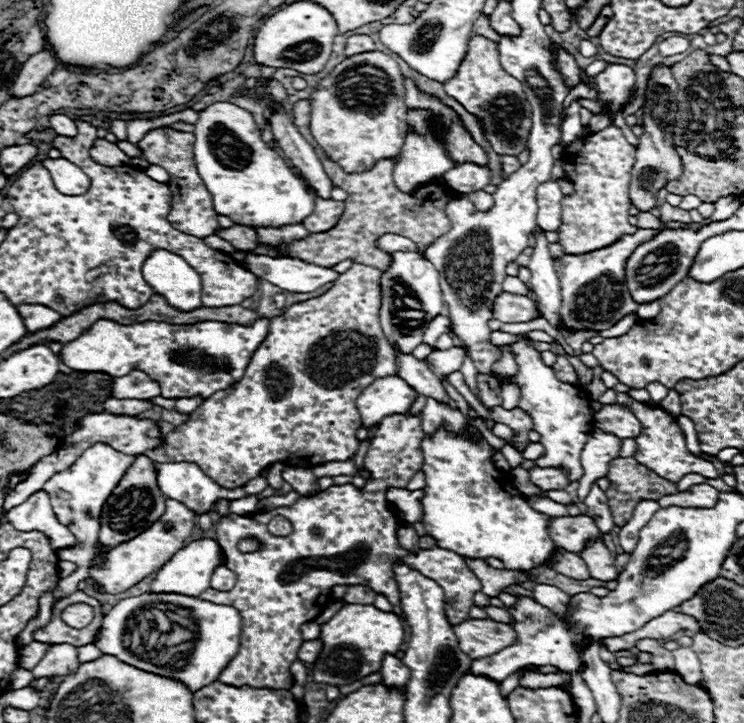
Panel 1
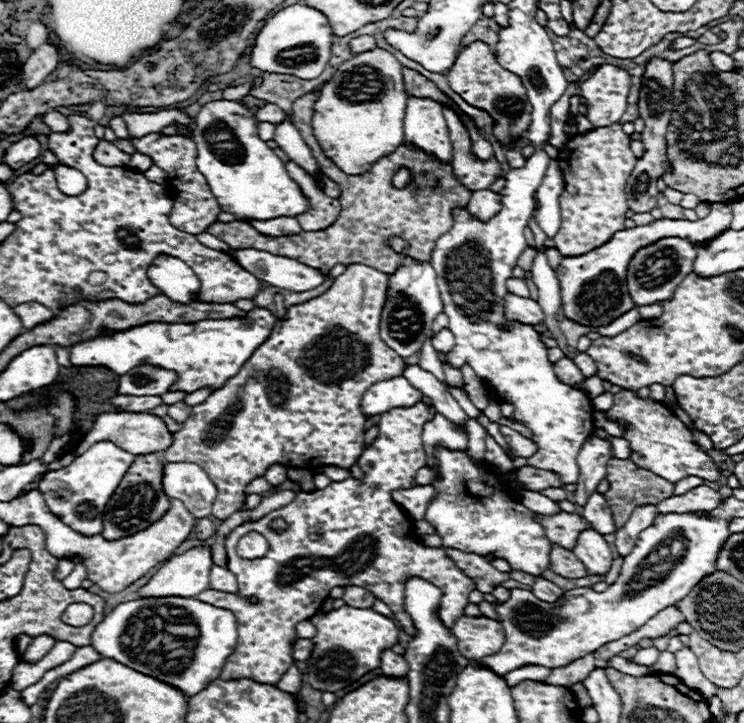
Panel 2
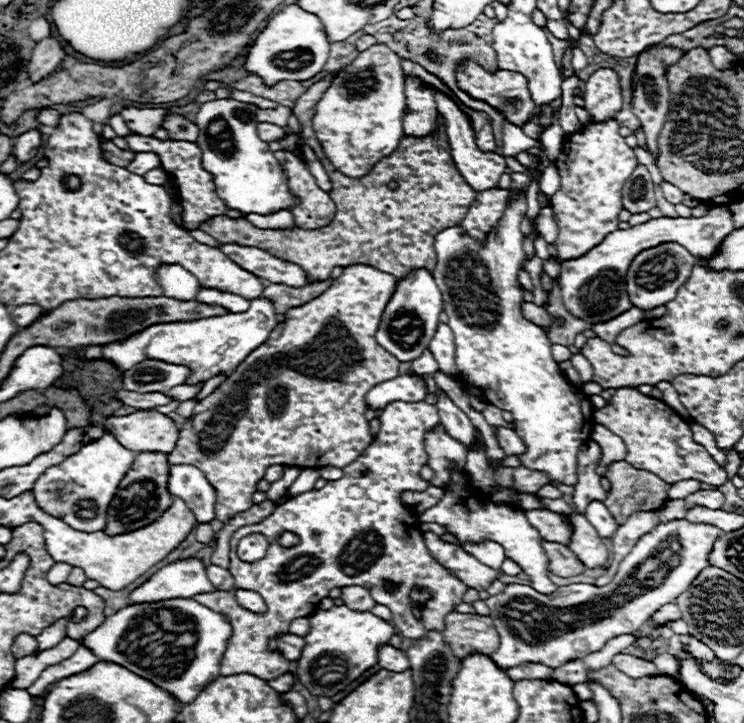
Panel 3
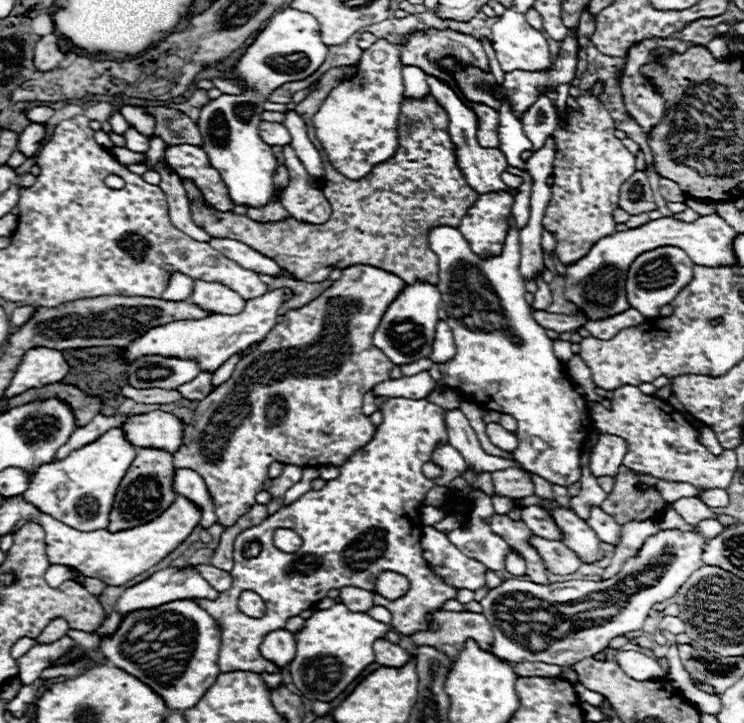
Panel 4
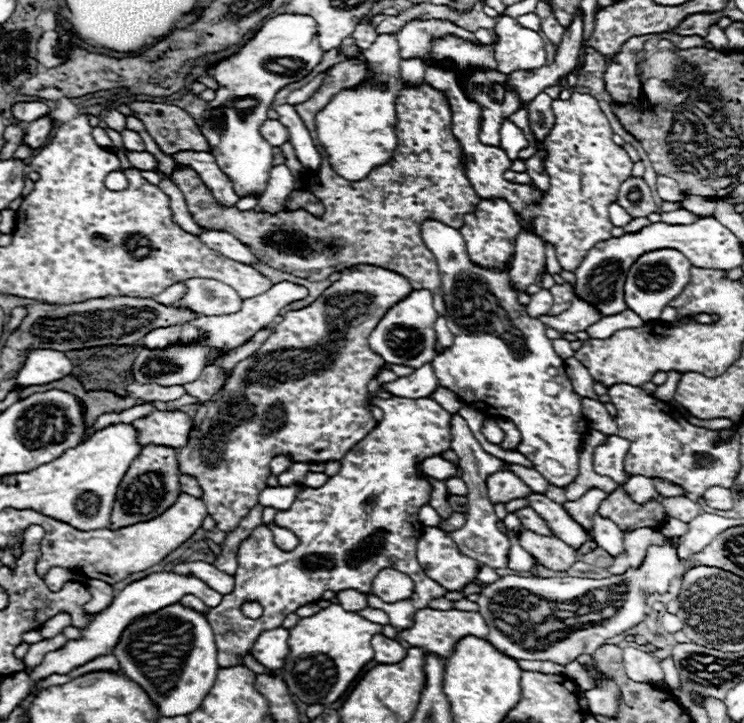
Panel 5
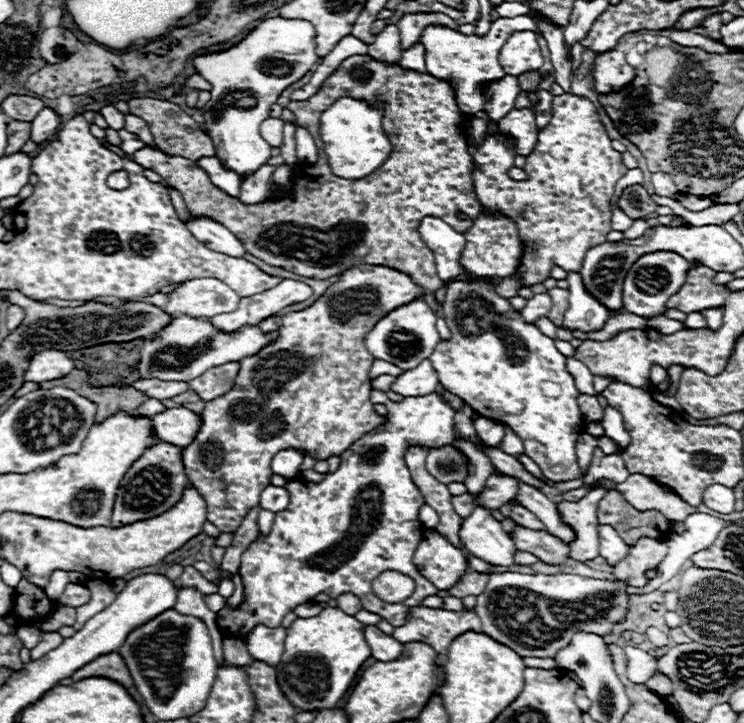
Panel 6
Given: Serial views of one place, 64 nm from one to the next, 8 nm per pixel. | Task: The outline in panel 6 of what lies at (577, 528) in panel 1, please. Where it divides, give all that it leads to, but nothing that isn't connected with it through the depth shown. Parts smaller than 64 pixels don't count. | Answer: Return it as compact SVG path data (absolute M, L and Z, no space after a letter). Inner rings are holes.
M514 504L512 506L512 512L510 512L510 518L518 524L518 526L524 526L524 528L532 528L532 530L546 530L544 524L530 512L526 510L524 506L520 504Z

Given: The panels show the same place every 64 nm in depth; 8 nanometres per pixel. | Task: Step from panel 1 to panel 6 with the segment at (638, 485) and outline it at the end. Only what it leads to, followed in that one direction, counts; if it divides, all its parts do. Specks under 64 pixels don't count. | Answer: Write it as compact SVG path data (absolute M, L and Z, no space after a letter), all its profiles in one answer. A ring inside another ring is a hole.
M616 490L606 492L598 504L598 524L610 524L620 538L634 546L642 536L670 536L670 520L660 512L636 512Z

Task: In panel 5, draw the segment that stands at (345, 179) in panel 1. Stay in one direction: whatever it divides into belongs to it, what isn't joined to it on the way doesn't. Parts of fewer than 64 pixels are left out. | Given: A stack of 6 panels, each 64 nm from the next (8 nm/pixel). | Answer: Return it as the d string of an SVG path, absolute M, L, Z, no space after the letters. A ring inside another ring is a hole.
M352 58L340 62L328 72L324 84L310 100L294 106L322 156L320 168L316 172L306 172L304 186L322 202L324 216L314 218L304 208L284 208L276 214L270 214L222 206L190 166L176 164L170 180L184 192L188 210L196 224L224 228L242 240L254 252L254 256L268 266L314 282L326 280L330 274L342 272L348 266L370 264L400 272L416 290L438 290L442 282L436 258L422 240L420 224L426 218L432 218L460 228L464 226L464 214L474 212L476 204L480 202L470 180L466 178L464 154L460 142L452 134L452 110L444 92L432 88L428 82L420 86L404 84L400 96L396 98L396 150L386 164L374 168L364 180L350 182L340 178L328 164L326 152L316 140L316 114L340 90L356 88L370 78L372 72L366 60Z

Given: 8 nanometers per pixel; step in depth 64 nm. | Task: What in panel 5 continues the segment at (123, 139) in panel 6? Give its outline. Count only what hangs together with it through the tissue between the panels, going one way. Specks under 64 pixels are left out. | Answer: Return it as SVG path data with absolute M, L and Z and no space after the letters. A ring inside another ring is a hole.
M122 130L120 134L122 134L122 140L124 140L124 150L128 150L128 152L134 152L134 150L140 152L140 150L144 150L144 142L142 142L142 138L136 132Z

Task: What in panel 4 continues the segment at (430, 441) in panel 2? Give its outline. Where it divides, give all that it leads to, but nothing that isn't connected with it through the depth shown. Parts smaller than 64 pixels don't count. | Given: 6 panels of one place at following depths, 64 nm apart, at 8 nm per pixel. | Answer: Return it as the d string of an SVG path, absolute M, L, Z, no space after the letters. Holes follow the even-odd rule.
M442 444L432 454L432 460L444 468L444 474L434 480L436 486L448 486L454 478L464 474L464 458L450 444Z

